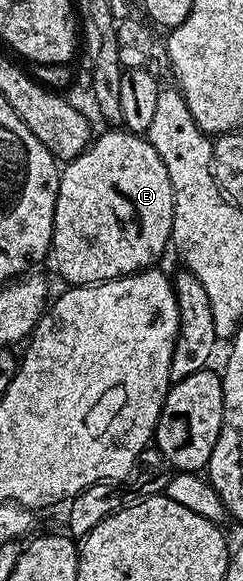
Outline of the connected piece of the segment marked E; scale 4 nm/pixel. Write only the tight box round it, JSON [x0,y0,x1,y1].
[52,127,174,286]

